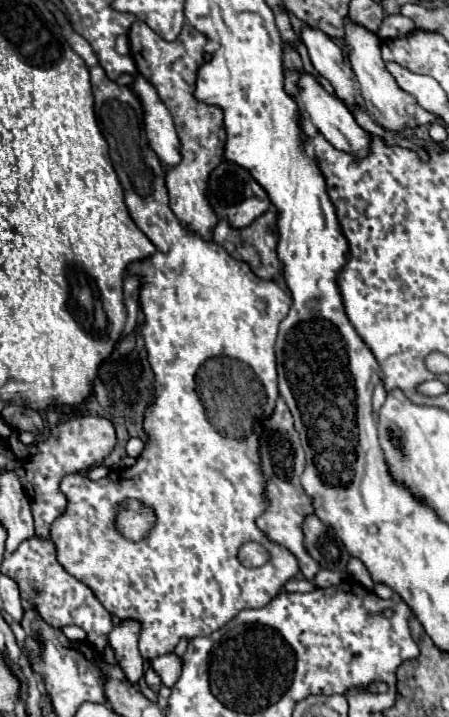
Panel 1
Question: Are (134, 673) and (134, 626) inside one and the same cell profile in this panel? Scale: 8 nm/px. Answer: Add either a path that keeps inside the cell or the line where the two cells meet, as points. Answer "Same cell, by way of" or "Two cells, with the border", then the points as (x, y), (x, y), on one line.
Same cell, by way of (127, 636)

